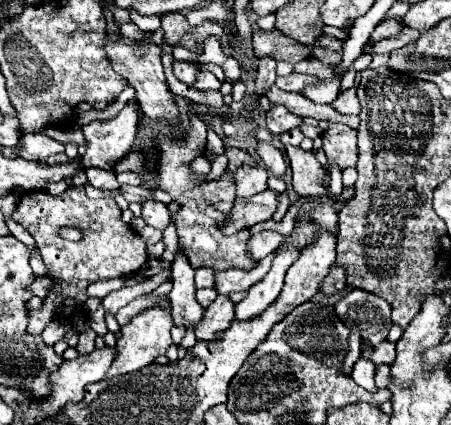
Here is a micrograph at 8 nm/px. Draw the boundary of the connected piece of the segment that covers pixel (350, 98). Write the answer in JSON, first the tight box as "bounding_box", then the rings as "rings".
{"bounding_box":[332,94,358,114],"rings":[[[340,94],[332,104],[334,110],[338,110],[340,114],[358,114],[358,98],[356,94]]]}

